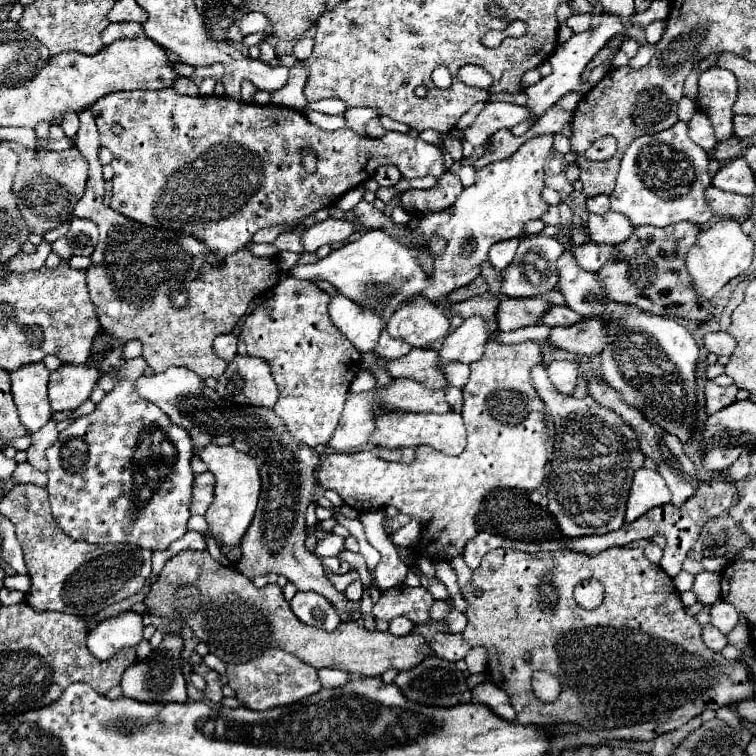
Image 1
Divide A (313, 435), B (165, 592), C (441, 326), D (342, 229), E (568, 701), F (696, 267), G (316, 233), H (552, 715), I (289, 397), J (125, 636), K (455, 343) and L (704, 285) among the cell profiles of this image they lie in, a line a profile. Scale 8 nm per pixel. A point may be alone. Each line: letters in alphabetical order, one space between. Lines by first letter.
A I
B
C
D G
E H
F L
J
K

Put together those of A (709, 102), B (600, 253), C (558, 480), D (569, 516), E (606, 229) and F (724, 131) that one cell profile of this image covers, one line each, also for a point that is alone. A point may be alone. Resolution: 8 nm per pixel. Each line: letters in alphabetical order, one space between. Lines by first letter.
A F
B
C D
E

